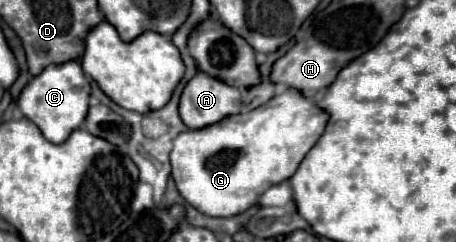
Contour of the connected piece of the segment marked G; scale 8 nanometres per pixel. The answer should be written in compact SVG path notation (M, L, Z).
M287 88L251 112L227 116L203 130L179 134L171 150L171 176L185 202L205 216L237 216L255 206L267 188L295 174L305 154L325 132L327 120L329 114L325 110L297 94L297 90Z

